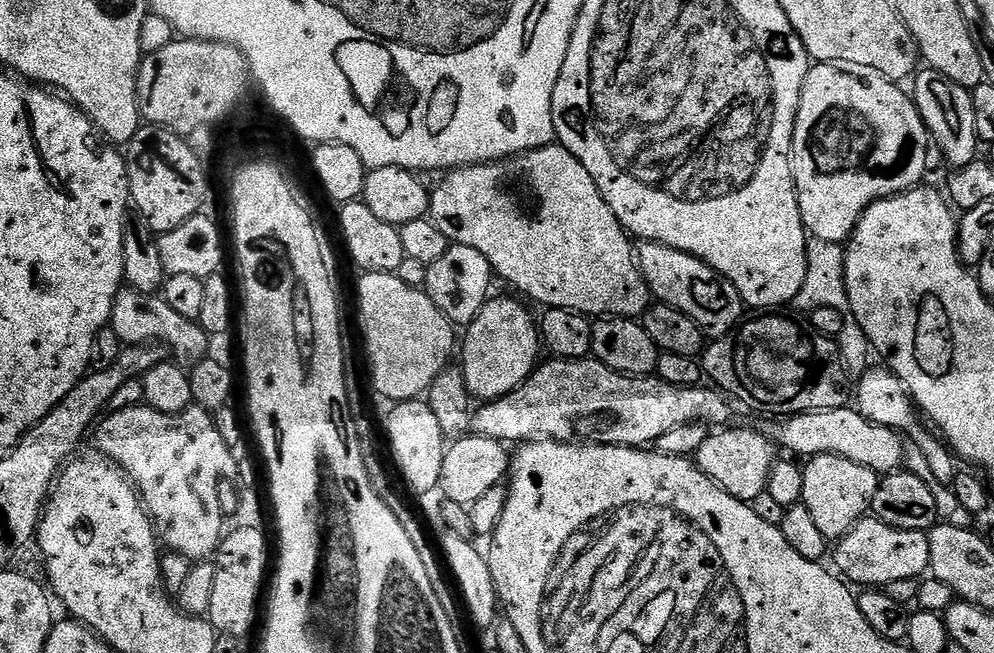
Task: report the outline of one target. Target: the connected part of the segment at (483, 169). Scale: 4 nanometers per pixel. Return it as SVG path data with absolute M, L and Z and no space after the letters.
M553 142L545 148L534 148L530 152L521 152L519 156L490 164L467 164L465 168L451 169L444 178L445 180L437 188L433 187L430 192L432 223L438 226L438 230L442 230L442 234L446 234L446 238L451 243L470 246L473 250L478 250L478 254L482 254L482 258L490 262L493 273L499 279L501 276L506 283L513 284L521 292L519 293L521 297L529 296L530 299L544 304L545 309L568 308L572 312L579 312L589 318L603 318L607 315L640 318L648 311L650 293L644 275L640 272L637 257L634 255L633 241L618 222L618 218L614 218L614 210L606 206L606 198L602 198L598 186L594 186L594 178L590 178L586 166L582 166L582 162L578 162L578 158L574 158L574 154L570 154L570 150L566 150L560 143Z

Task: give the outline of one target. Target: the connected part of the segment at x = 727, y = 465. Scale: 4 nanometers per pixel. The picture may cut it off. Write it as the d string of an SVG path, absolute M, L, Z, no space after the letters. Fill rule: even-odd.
M732 427L717 431L720 432L717 436L716 433L709 434L694 455L694 462L715 484L722 486L722 490L734 498L751 502L767 489L768 475L772 473L772 466L778 459L778 448L769 437L768 441L762 433L755 432L752 428Z

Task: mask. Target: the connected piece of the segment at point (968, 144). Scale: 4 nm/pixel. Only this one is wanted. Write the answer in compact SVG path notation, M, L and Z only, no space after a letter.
M931 70L917 71L915 80L916 89L911 89L910 95L916 101L916 109L922 114L924 124L928 127L929 137L934 141L935 147L936 144L940 147L941 154L952 163L953 169L965 168L978 156L971 91L958 86L958 82L946 78L941 72Z

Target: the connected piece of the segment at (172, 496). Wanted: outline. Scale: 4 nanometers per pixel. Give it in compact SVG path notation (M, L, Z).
M147 406L127 408L121 412L109 411L99 421L95 436L96 444L100 447L97 448L99 455L108 457L112 463L122 468L125 476L136 485L136 491L148 509L148 516L152 519L152 526L163 547L193 562L211 557L220 546L226 524L226 518L218 506L218 486L220 480L225 479L227 472L224 471L234 464L230 446L226 446L218 434L213 413L195 406L176 416L162 414Z

